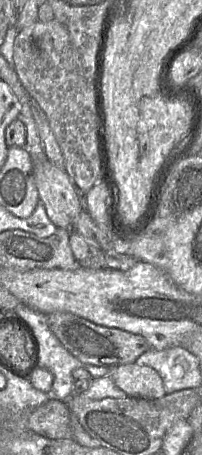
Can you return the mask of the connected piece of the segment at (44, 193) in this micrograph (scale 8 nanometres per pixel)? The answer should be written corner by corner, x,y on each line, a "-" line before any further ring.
46,158
33,161
33,174
39,200
49,219
57,228
70,229
82,209
65,169
53,165

